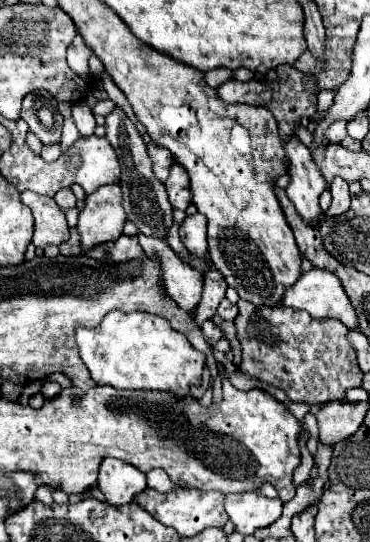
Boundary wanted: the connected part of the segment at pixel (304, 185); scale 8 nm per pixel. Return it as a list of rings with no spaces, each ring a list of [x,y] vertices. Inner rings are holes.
[[[298,137],[286,139],[284,151],[290,159],[290,185],[286,187],[288,199],[294,203],[302,219],[318,219],[318,215],[322,213],[318,197],[326,189],[326,179],[312,161],[310,149]]]

